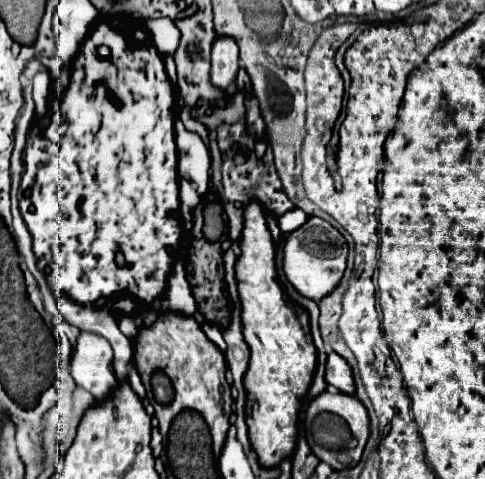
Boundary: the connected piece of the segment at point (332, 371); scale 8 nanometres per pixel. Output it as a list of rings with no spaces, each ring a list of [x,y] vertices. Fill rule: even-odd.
[[[335,352],[329,354],[325,378],[327,378],[327,382],[331,386],[335,386],[337,390],[341,390],[343,394],[349,394],[349,396],[355,394],[355,382],[353,382],[351,366],[339,354],[335,354]]]

